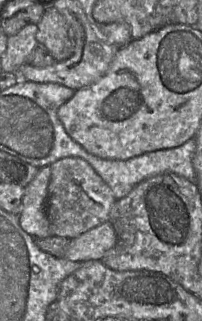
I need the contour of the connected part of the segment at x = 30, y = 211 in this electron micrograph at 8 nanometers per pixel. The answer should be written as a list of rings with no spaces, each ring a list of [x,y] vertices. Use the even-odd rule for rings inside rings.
[[[51,167],[38,169],[35,178],[25,187],[18,214],[22,229],[33,238],[47,238],[50,234],[46,216],[47,188],[51,176]]]

